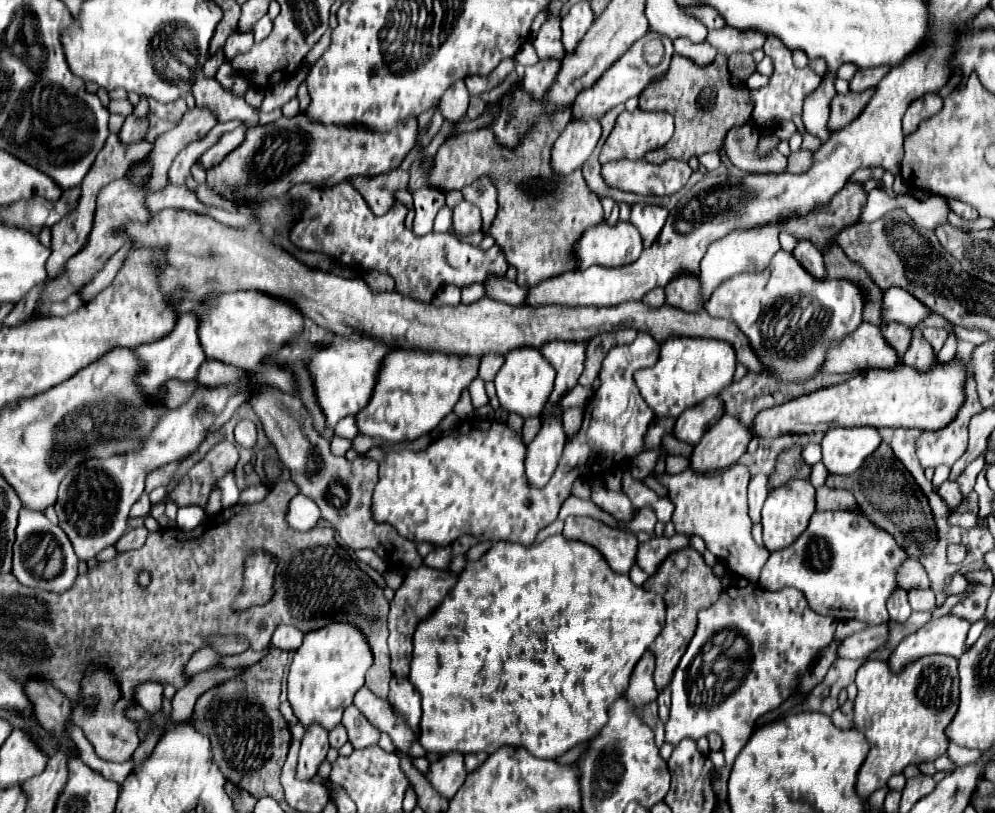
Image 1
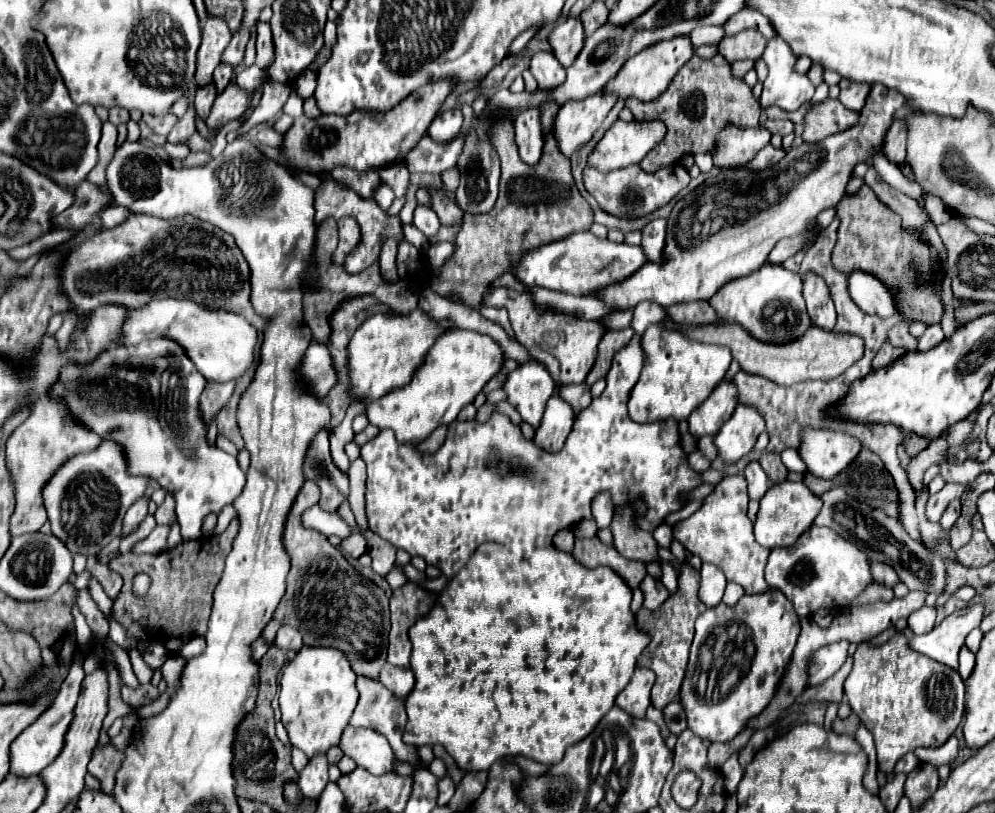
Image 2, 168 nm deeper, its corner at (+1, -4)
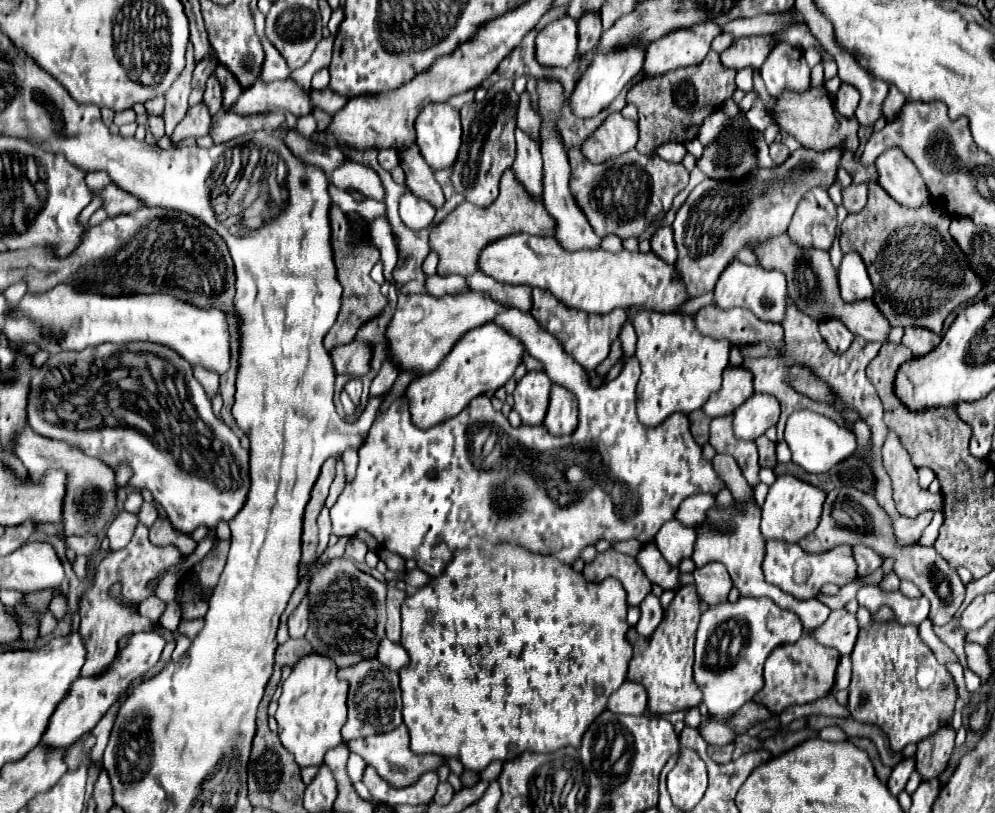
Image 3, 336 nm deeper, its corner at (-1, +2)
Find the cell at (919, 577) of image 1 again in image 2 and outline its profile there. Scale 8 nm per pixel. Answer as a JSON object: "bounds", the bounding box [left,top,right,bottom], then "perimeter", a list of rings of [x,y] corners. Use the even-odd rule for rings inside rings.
{"bounds":[870,561,898,587],"perimeter":[[[872,561],[870,563],[870,573],[874,575],[874,581],[876,583],[882,583],[882,585],[886,585],[886,587],[892,587],[894,583],[898,583],[898,575],[896,575],[896,571],[894,569],[890,569],[886,563],[876,563],[876,561]]]}

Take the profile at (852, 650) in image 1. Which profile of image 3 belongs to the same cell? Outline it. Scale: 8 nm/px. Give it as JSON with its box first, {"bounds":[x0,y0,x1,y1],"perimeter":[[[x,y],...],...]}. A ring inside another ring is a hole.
{"bounds":[756,635,840,715],"perimeter":[[[804,635],[800,641],[792,645],[780,645],[766,661],[764,665],[764,687],[760,693],[756,693],[756,701],[764,703],[770,711],[776,715],[782,713],[782,709],[790,705],[802,705],[810,703],[814,699],[824,697],[830,693],[836,681],[836,665],[838,665],[840,653],[832,647],[820,645],[812,637]]]}

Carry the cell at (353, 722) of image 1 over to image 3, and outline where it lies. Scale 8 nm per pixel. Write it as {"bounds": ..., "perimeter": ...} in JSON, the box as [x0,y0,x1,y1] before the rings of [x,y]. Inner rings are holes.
{"bounds":[346,725,444,787],"perimeter":[[[400,725],[400,727],[396,727],[394,731],[388,731],[388,733],[378,733],[378,735],[370,735],[370,737],[352,739],[352,741],[346,743],[346,747],[352,753],[360,755],[368,765],[372,765],[384,779],[392,781],[392,785],[396,785],[396,787],[412,785],[412,781],[416,781],[416,777],[420,777],[420,773],[434,771],[444,761],[440,755],[414,755],[408,747],[406,725]]]}

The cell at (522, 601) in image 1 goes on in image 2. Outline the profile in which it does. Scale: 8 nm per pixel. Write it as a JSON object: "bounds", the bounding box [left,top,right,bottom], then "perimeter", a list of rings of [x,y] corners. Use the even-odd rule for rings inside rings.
{"bounds":[402,543,650,771],"perimeter":[[[482,543],[482,547],[478,547],[478,551],[474,551],[474,555],[468,559],[464,569],[454,579],[450,579],[448,585],[438,593],[438,599],[434,607],[428,611],[428,615],[420,617],[408,629],[408,637],[412,641],[410,667],[414,671],[416,685],[410,691],[410,697],[406,697],[408,723],[406,723],[402,741],[406,745],[416,745],[416,747],[442,745],[446,753],[464,771],[488,771],[494,761],[506,755],[524,755],[544,765],[558,763],[564,751],[570,745],[576,745],[578,741],[582,741],[586,735],[590,735],[598,725],[598,721],[610,711],[616,695],[630,683],[638,657],[650,641],[648,635],[638,631],[638,627],[634,625],[630,601],[632,601],[630,587],[610,567],[586,569],[580,563],[576,563],[572,555],[558,551],[556,547],[538,549],[530,559],[514,561],[510,551],[500,547],[498,543]]]}

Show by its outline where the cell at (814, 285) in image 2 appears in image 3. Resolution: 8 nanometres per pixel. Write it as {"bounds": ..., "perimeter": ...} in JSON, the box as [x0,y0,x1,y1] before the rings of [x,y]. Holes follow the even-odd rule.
{"bounds":[820,317,854,353],"perimeter":[[[822,317],[820,319],[820,333],[826,339],[828,347],[838,353],[848,349],[848,345],[852,343],[852,337],[854,337],[838,317]]]}

